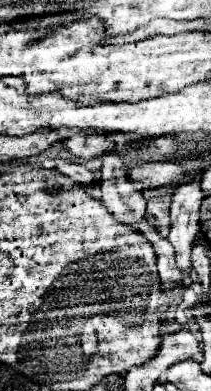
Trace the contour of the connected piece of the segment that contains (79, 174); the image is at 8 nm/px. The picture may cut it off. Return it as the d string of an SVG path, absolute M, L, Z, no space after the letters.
M53 158L51 160L53 166L63 172L65 176L69 176L75 184L81 184L81 186L93 186L93 182L97 182L97 174L89 172L83 164L77 164L77 162L71 162L71 160L63 160L63 158Z

